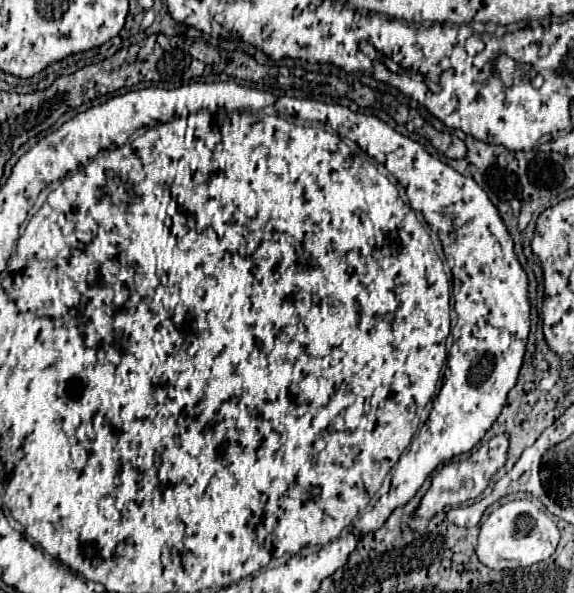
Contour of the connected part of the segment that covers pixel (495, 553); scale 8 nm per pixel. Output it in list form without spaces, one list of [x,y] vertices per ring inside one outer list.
[[[512,500],[494,510],[480,526],[476,554],[478,560],[492,570],[514,570],[532,566],[550,558],[558,546],[558,526],[544,514],[544,510],[532,500]]]

